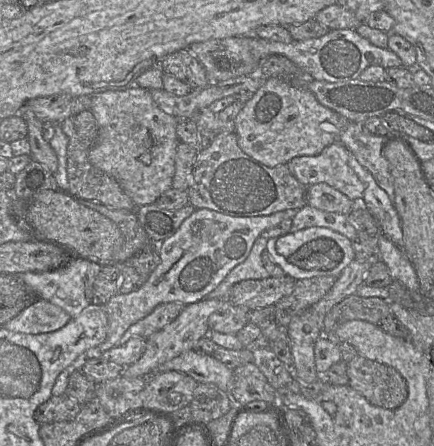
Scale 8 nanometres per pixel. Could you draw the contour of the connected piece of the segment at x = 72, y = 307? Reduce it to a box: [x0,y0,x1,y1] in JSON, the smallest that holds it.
[19,258,103,318]

